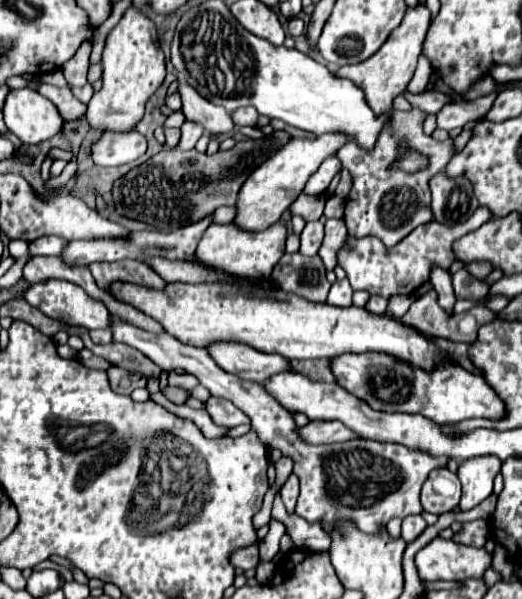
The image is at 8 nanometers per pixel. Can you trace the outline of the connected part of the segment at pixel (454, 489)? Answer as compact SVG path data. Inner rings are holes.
M433 470L427 478L427 484L421 490L421 504L425 512L445 514L459 506L461 486L459 478L449 470Z

